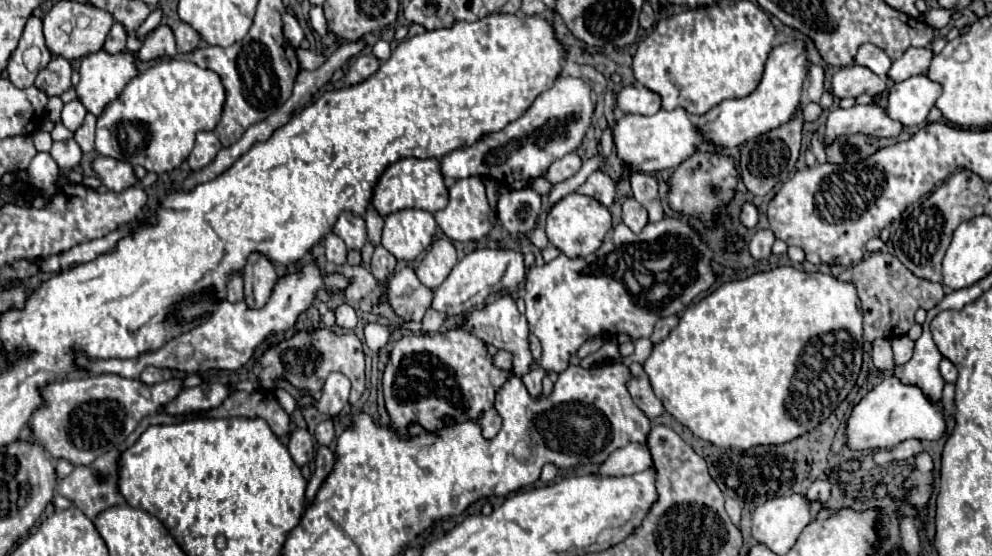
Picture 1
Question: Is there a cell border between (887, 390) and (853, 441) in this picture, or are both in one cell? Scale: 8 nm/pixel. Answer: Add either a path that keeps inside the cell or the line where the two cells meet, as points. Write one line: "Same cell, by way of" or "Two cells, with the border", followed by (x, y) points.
Same cell, by way of (878, 416)

